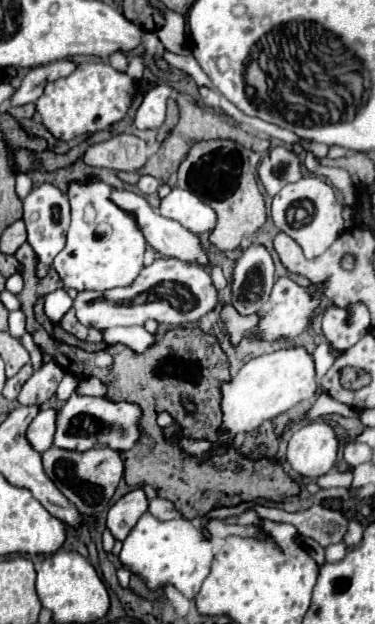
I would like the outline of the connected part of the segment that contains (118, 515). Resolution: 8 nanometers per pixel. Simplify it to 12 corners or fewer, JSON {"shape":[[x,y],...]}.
{"shape":[[142,488],[122,496],[110,510],[106,526],[124,540],[148,510]]}

